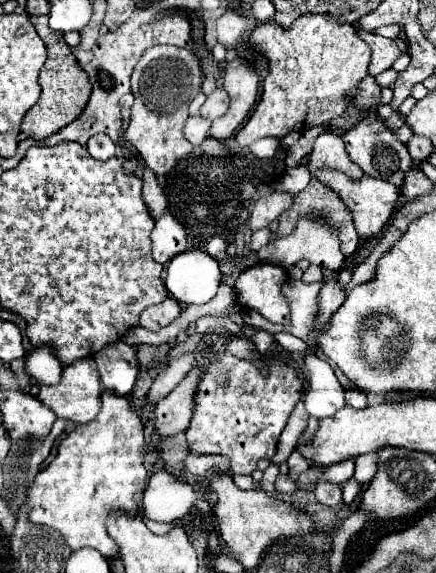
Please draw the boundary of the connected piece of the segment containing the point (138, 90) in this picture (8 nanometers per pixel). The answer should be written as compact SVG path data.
M155 45L135 65L131 75L131 91L135 103L131 107L131 121L125 129L125 143L135 149L153 173L169 173L177 161L187 157L193 145L183 135L189 101L201 89L203 73L197 57L181 47Z

